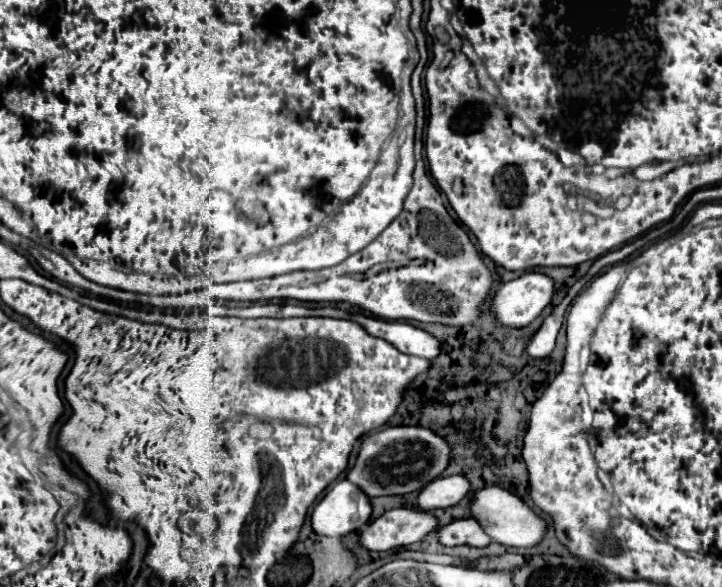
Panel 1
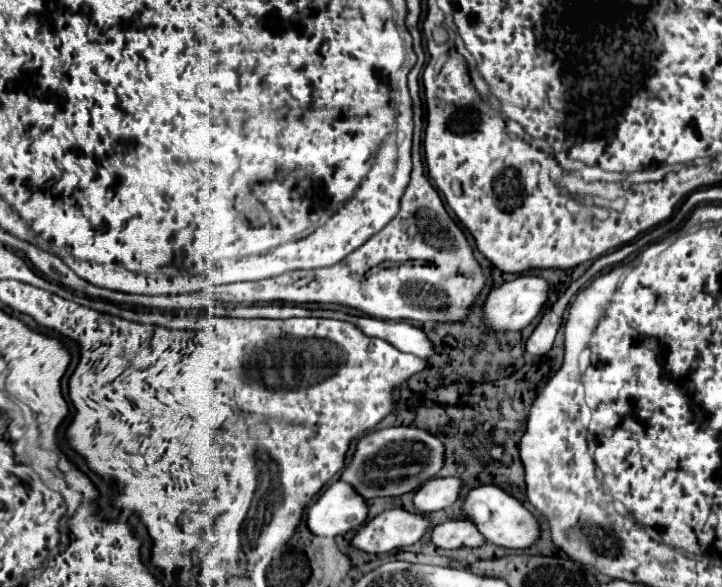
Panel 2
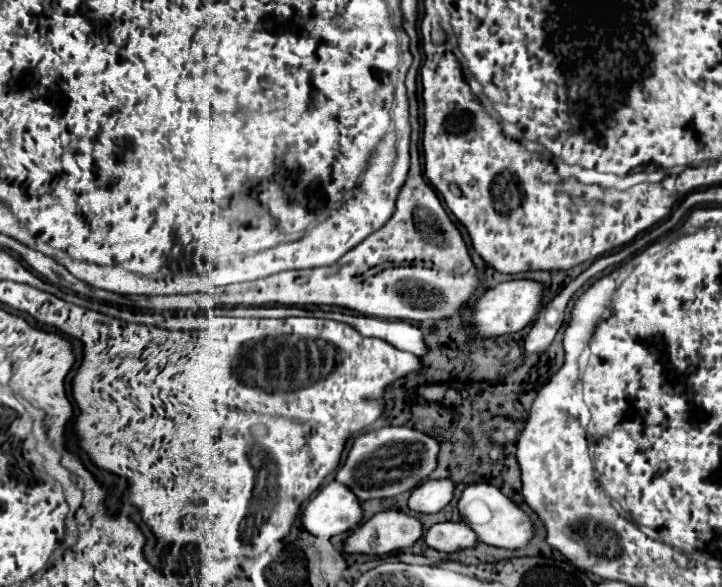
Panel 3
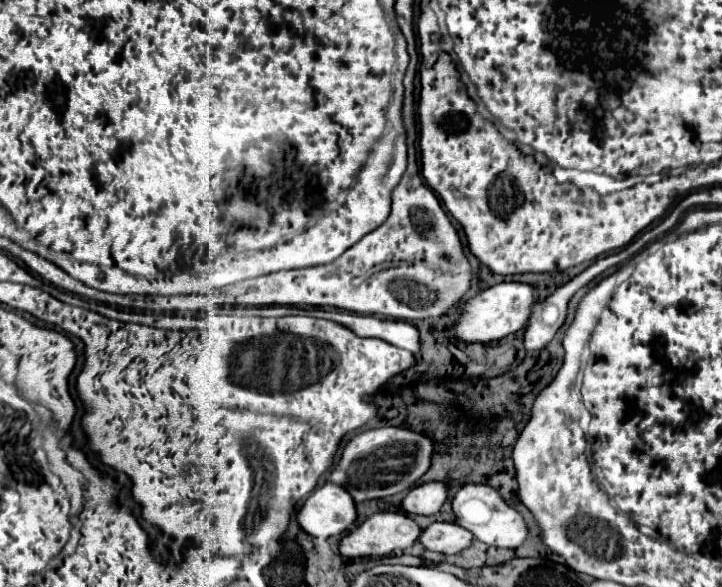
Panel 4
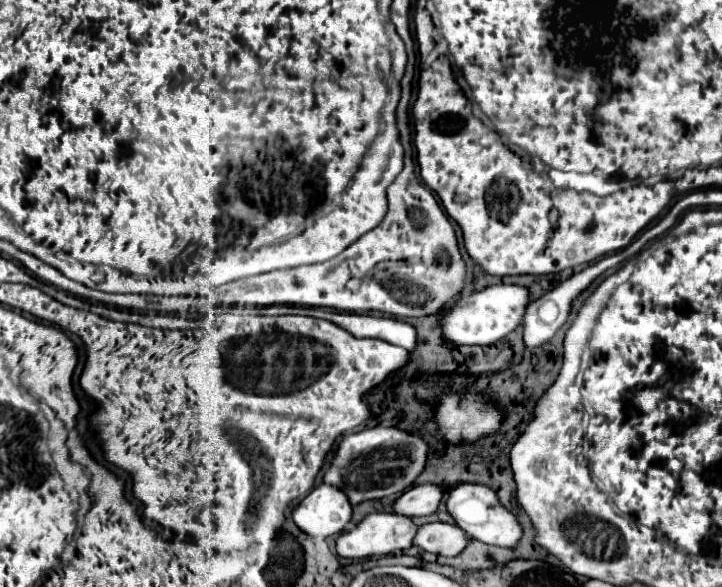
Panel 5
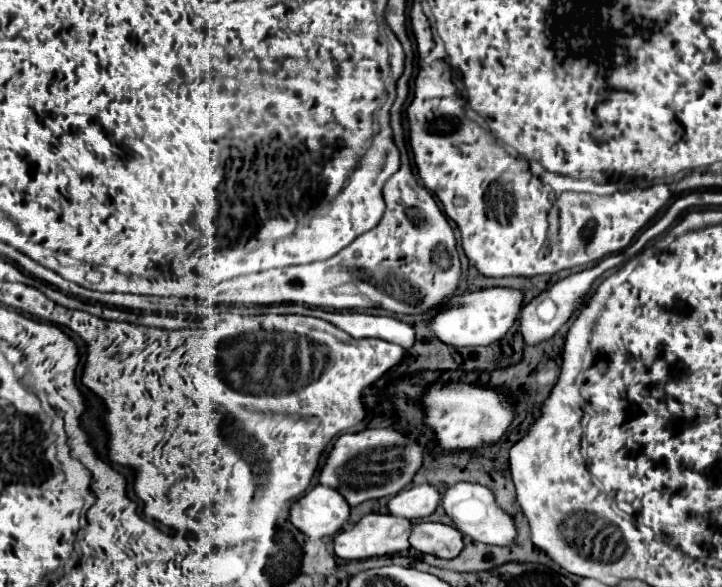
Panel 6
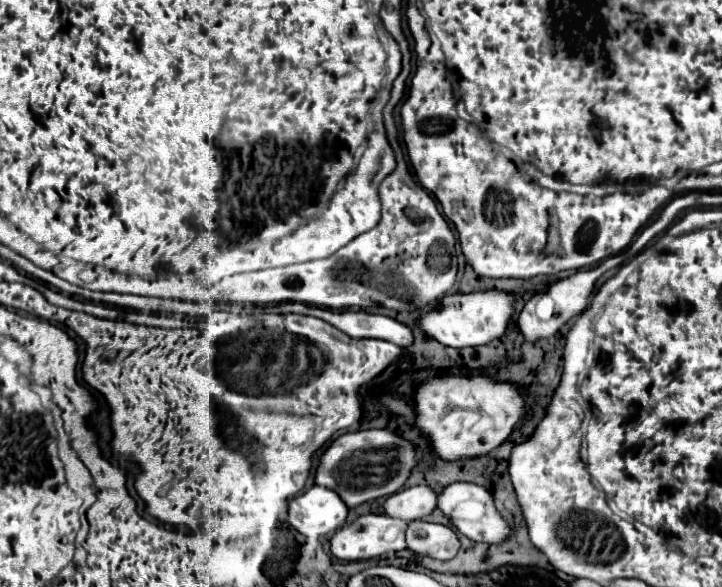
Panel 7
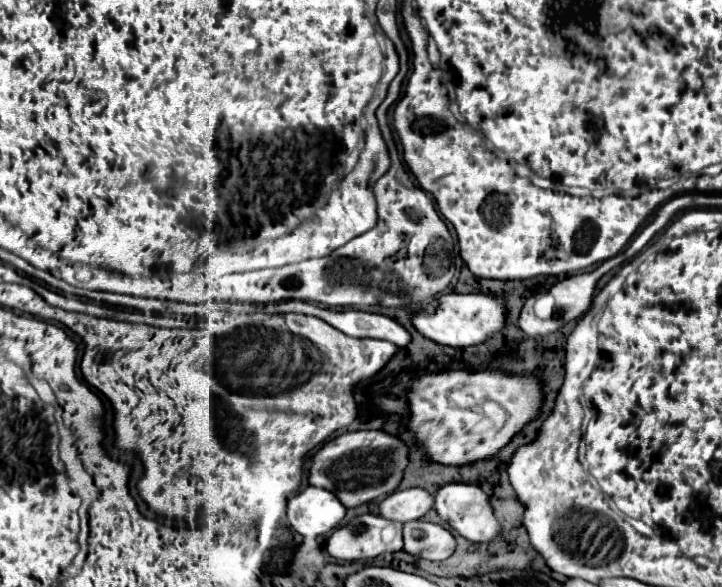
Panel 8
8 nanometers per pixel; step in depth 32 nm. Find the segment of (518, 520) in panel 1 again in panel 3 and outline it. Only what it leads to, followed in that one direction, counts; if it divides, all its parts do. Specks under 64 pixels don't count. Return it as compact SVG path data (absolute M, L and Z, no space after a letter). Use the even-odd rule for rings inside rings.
M492 484L468 486L458 500L458 510L462 514L462 522L466 522L480 536L480 540L484 544L516 550L516 548L524 548L536 534L534 524L528 518L528 514L514 500L510 500L506 494L502 494L500 488L496 488Z

